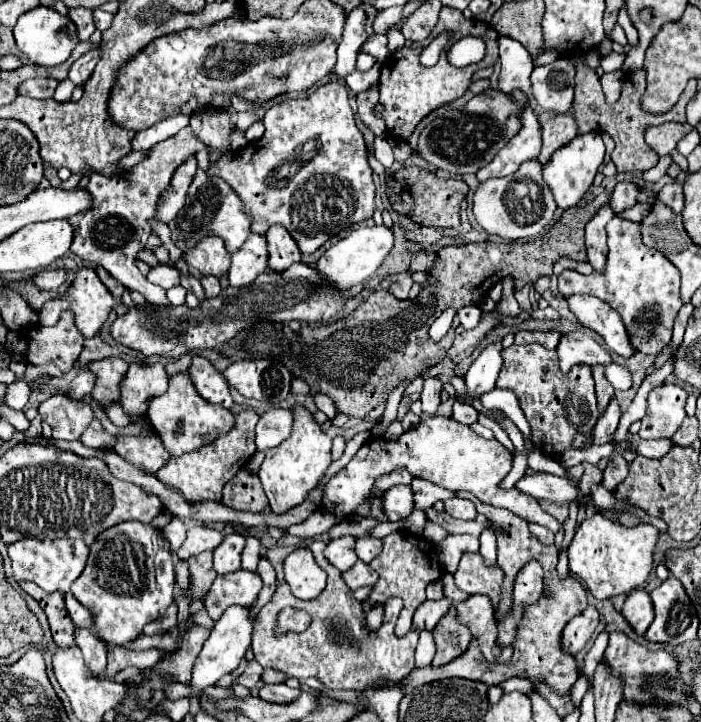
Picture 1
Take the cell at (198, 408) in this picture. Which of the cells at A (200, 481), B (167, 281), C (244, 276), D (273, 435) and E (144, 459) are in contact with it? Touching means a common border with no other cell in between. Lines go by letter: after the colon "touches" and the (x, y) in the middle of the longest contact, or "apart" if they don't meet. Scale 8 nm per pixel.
A: touches (209, 442)
B: apart
C: apart
D: apart
E: touches (163, 444)

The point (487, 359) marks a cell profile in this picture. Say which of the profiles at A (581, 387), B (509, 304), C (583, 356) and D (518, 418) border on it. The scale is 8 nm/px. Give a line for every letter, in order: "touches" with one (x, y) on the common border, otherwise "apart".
A: touches (501, 367)
B: apart
C: apart
D: touches (487, 391)

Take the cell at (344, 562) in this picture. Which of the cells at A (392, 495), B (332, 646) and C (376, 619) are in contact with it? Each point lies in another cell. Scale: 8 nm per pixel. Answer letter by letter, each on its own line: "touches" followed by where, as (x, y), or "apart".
A: apart
B: touches (329, 560)
C: apart

